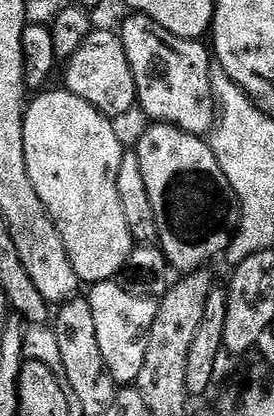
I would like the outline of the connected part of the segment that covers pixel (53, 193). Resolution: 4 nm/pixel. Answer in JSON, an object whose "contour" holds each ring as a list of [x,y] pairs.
{"contour":[[[60,89],[60,91],[44,90],[36,94],[34,98],[26,104],[26,111],[23,115],[23,140],[25,141],[25,165],[29,169],[29,177],[33,177],[33,189],[37,189],[37,197],[41,197],[41,205],[49,213],[57,233],[61,233],[61,241],[65,241],[65,253],[69,253],[69,261],[77,273],[80,284],[94,285],[105,283],[116,278],[115,275],[124,270],[127,265],[127,258],[131,255],[133,240],[129,233],[129,225],[125,225],[125,212],[121,209],[121,197],[117,197],[117,169],[121,169],[121,157],[125,150],[125,144],[119,140],[119,135],[115,132],[116,124],[101,114],[96,107],[81,101],[72,91]]]}

